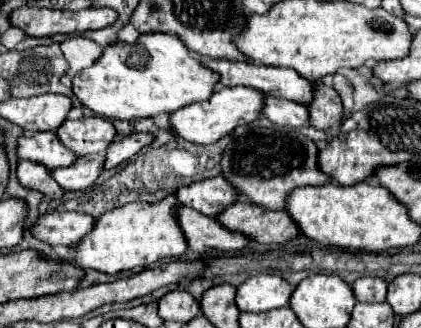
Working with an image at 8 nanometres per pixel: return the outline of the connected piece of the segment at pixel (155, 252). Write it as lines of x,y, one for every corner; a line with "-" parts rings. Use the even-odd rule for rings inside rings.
167,196
161,202
131,202
119,208
113,208
101,214
95,224
93,232
81,240
75,248
75,264
79,268
93,268
105,274
117,274
123,270
145,268
155,264
163,258
177,258
187,250
185,236
175,220
175,208
179,202
175,196

